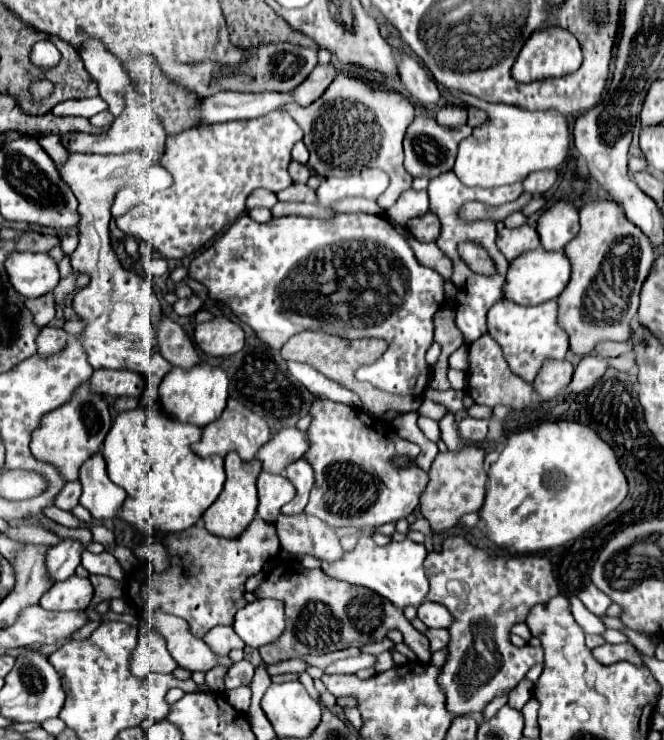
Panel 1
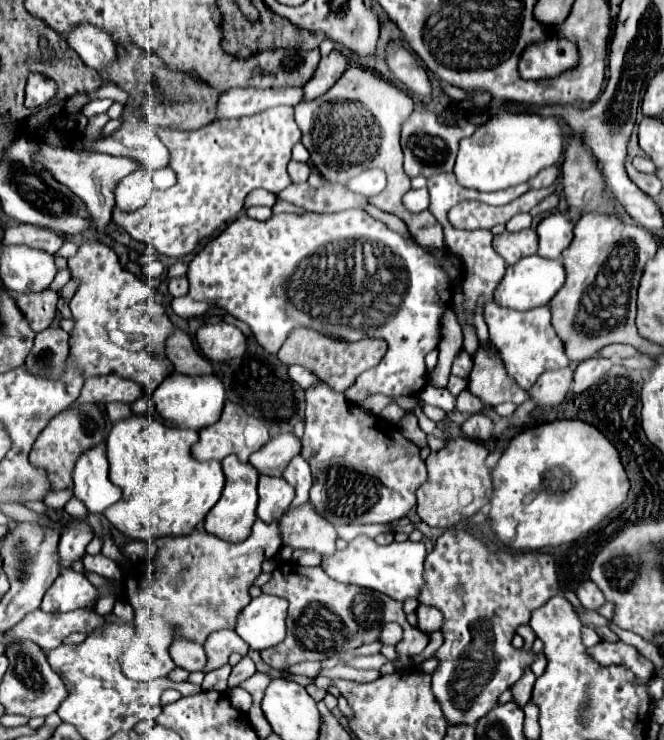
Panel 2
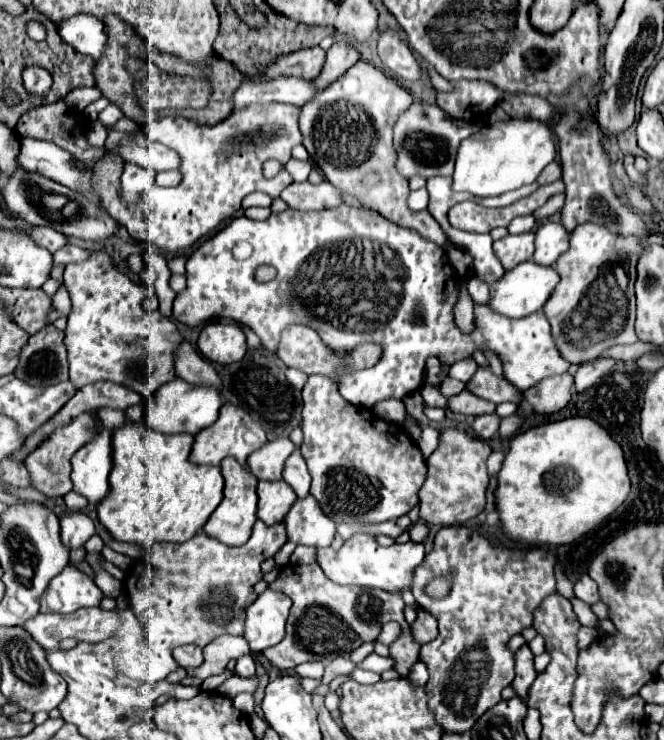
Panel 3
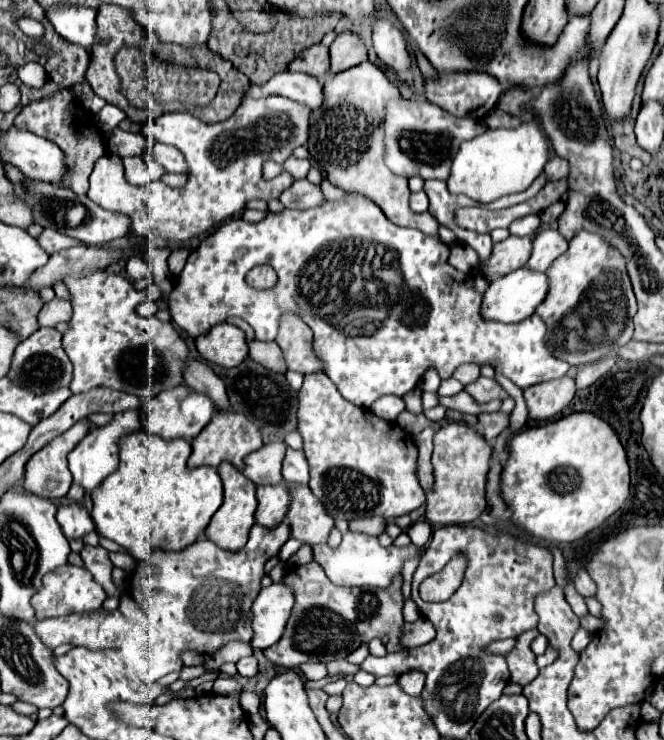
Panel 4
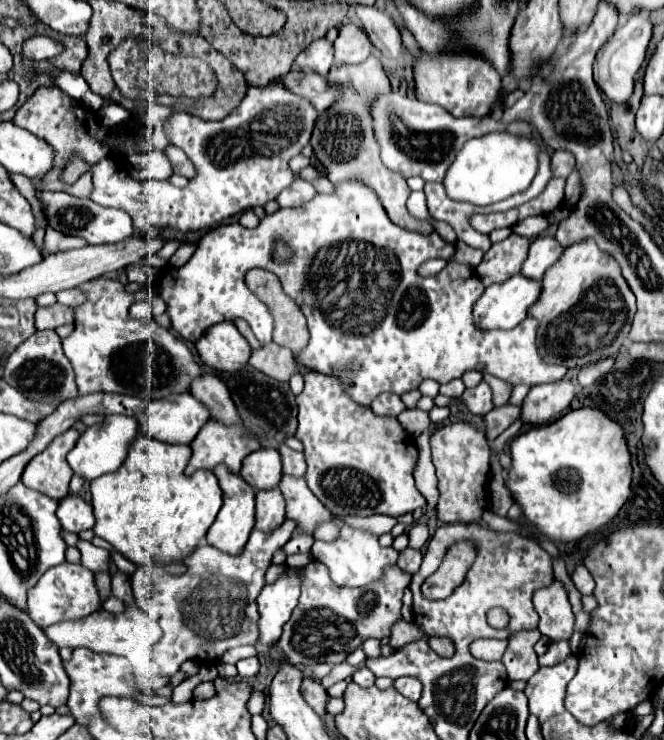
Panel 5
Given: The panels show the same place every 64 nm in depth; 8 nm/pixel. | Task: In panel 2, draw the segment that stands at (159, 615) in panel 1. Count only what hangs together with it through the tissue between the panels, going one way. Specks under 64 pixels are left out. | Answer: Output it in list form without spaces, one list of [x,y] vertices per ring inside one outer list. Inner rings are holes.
[[[178,636],[172,640],[170,644],[170,656],[176,662],[176,666],[188,670],[188,672],[196,672],[196,670],[204,670],[208,656],[204,652],[204,646],[198,642],[190,642]]]

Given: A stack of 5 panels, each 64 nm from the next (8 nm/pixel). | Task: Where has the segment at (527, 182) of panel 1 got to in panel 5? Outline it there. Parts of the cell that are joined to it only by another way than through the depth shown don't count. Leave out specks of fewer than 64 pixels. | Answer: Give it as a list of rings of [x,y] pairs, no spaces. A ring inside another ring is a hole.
[[[554,152],[552,162],[550,162],[552,176],[556,178],[566,178],[574,170],[574,160],[570,152]]]

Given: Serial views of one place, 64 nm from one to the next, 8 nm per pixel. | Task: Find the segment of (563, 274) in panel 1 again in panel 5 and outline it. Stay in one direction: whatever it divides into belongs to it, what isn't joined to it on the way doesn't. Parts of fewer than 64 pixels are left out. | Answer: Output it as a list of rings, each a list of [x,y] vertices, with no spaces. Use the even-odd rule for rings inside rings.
[[[514,274],[502,284],[492,284],[484,290],[474,306],[476,326],[488,328],[514,328],[526,316],[530,306],[540,298],[542,284],[524,274]]]

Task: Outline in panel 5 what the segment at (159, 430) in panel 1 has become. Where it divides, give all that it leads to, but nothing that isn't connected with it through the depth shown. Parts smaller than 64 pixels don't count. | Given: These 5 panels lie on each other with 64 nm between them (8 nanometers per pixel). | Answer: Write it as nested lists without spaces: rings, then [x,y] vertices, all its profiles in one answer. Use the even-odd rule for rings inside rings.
[[[138,434],[128,446],[128,454],[122,466],[114,474],[106,474],[104,478],[92,482],[92,506],[96,516],[96,524],[92,530],[96,532],[96,536],[112,542],[112,546],[134,564],[164,562],[172,574],[184,572],[184,566],[168,562],[180,562],[196,548],[222,506],[222,490],[214,472],[198,470],[192,476],[186,476],[184,468],[188,460],[188,444],[166,444],[148,438],[146,434]]]

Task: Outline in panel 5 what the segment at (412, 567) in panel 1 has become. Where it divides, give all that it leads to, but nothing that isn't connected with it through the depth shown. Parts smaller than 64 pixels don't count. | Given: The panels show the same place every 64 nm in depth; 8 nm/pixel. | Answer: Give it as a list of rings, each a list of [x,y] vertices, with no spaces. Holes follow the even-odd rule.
[[[342,526],[340,538],[336,542],[316,540],[312,546],[312,556],[314,556],[314,560],[322,562],[328,568],[334,584],[338,584],[338,586],[366,586],[370,582],[382,580],[384,568],[394,566],[400,558],[400,552],[394,548],[382,548],[378,544],[378,536],[374,536],[370,532]]]

